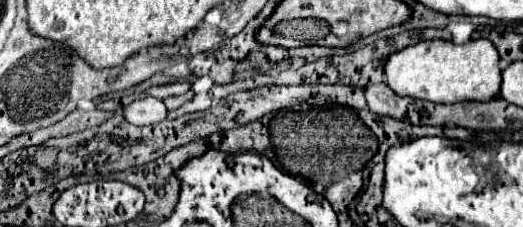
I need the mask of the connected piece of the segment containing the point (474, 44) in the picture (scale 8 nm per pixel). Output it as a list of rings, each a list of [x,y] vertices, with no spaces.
[[[430,39],[392,53],[384,65],[386,85],[396,95],[408,95],[432,103],[490,101],[500,89],[498,53],[488,39],[470,39],[462,45],[444,39]]]

